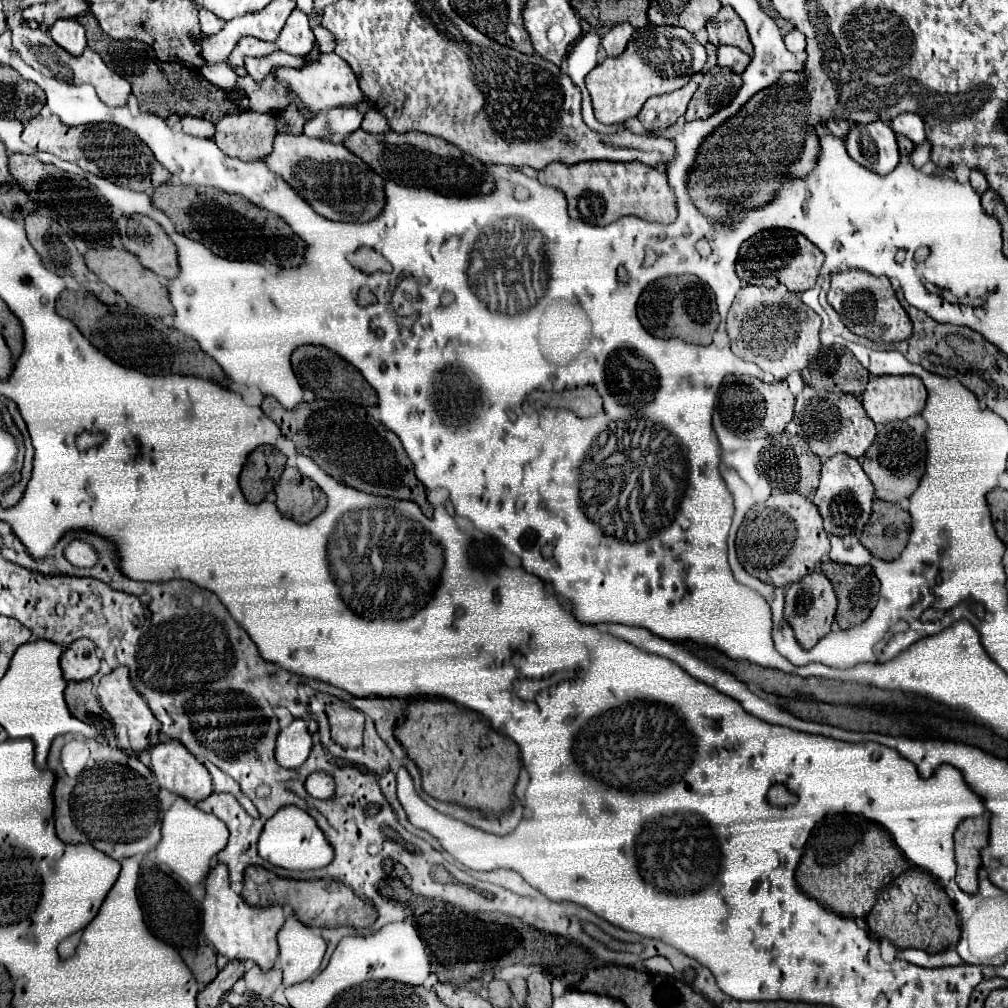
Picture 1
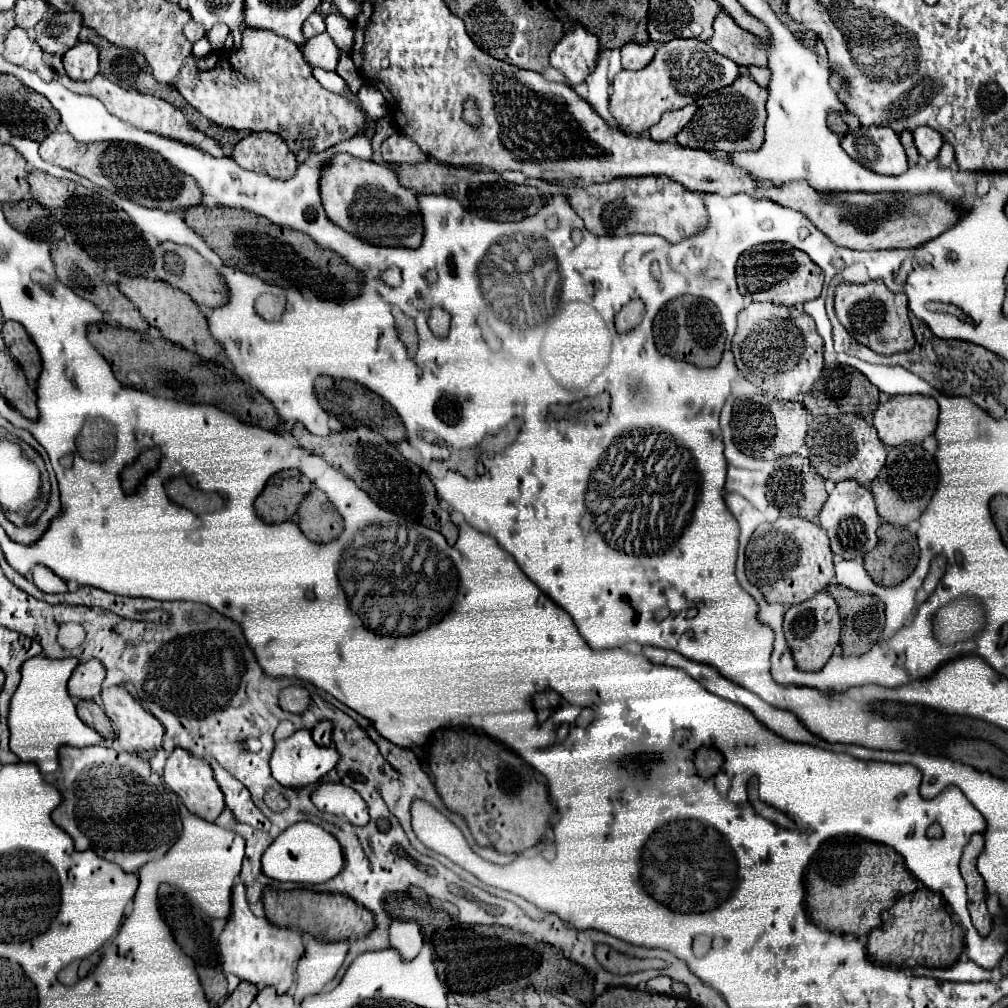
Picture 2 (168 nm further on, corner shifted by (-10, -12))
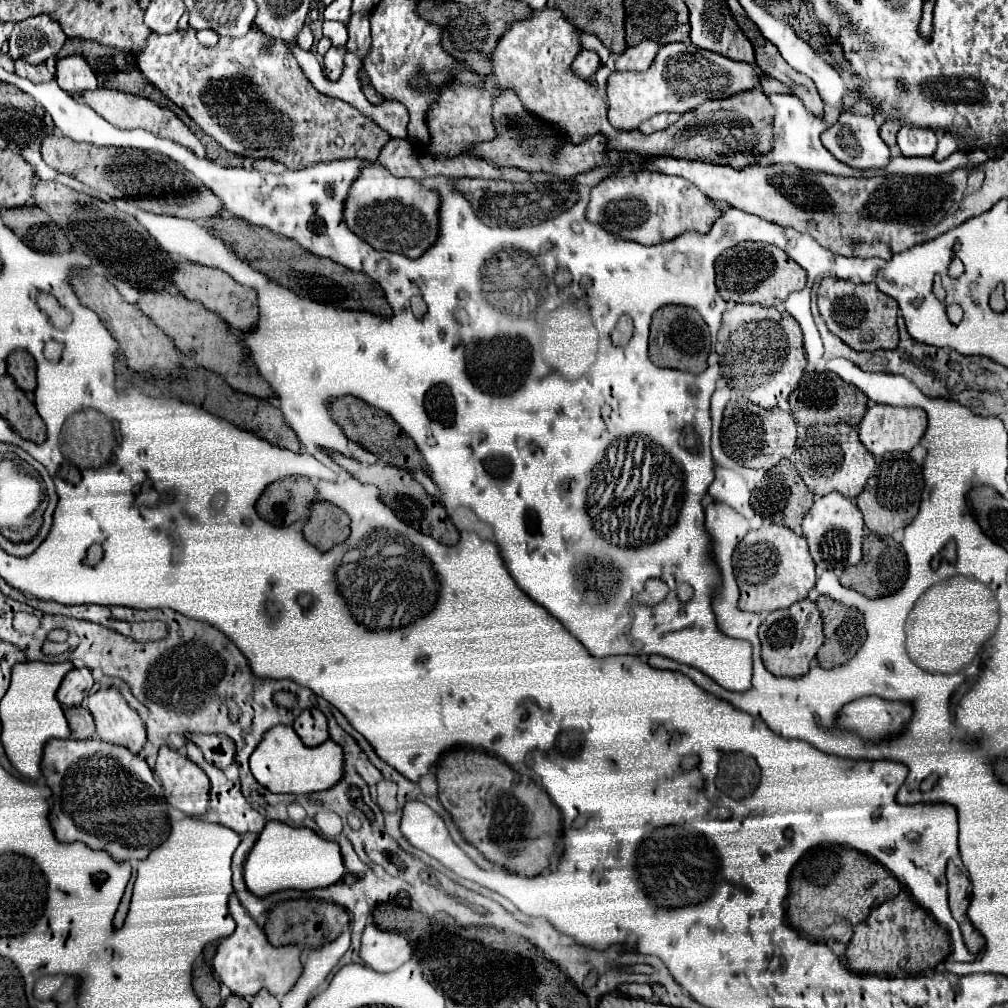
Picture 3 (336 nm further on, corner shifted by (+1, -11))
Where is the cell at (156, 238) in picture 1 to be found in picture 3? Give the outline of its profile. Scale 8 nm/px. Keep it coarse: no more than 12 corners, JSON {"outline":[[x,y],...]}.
{"outline":[[179,263],[171,285],[233,329],[257,321],[257,295],[221,269]]}

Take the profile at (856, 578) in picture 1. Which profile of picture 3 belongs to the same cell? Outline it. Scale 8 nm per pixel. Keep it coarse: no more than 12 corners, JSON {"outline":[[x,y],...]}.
{"outline":[[819,595],[825,643],[817,659],[831,669],[865,643],[865,619]]}

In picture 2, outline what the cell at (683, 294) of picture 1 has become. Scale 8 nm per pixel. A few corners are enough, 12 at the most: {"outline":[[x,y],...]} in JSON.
{"outline":[[670,300],[654,320],[660,354],[700,368],[722,358],[716,306]]}

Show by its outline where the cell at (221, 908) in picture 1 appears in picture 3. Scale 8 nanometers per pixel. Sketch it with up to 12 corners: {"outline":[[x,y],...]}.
{"outline":[[241,907],[213,969],[235,995],[285,995],[301,975],[299,947],[273,947]]}

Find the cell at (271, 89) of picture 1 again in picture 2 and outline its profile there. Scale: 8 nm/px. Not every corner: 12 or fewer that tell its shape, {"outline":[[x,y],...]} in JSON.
{"outline":[[244,28],[172,86],[220,128],[302,164],[366,130],[296,44]]}

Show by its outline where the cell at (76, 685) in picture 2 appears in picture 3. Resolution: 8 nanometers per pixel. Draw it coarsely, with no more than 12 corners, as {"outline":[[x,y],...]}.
{"outline":[[87,667],[71,669],[57,699],[81,705],[93,687]]}

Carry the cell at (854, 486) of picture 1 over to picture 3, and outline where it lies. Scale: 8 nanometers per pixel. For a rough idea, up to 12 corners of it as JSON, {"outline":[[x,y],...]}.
{"outline":[[839,491],[815,499],[801,527],[817,567],[861,561],[863,515]]}

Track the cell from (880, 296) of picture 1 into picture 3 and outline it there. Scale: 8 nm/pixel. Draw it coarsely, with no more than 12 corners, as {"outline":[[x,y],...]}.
{"outline":[[827,277],[819,311],[855,351],[897,349],[897,301]]}

